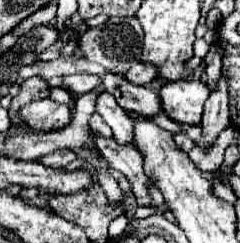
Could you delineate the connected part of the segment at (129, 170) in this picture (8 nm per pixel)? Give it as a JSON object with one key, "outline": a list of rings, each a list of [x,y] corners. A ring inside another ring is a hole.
{"outline":[[[93,131],[91,137],[95,147],[101,151],[101,155],[109,161],[109,165],[119,169],[129,179],[137,205],[141,207],[151,205],[151,197],[147,195],[149,179],[145,179],[145,173],[141,171],[141,153],[131,143],[119,145],[113,137],[101,137]]]}

